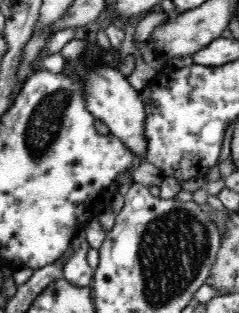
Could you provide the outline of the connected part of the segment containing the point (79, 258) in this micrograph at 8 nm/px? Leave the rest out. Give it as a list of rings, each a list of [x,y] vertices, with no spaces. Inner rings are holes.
[[[80,234],[71,241],[71,247],[75,247],[75,252],[63,267],[63,277],[70,285],[83,288],[92,283],[94,275],[94,269],[88,266],[86,260],[86,251],[90,246],[85,236]]]

